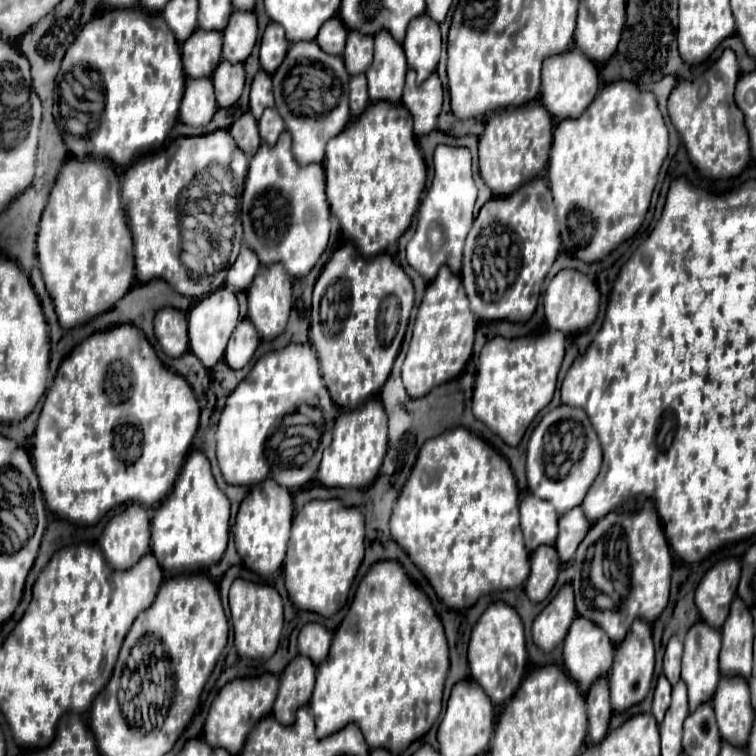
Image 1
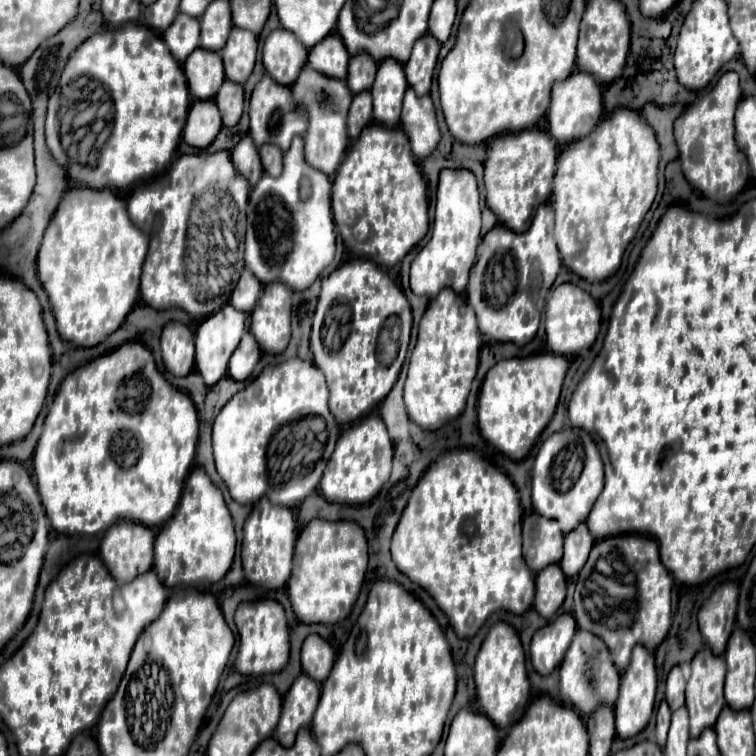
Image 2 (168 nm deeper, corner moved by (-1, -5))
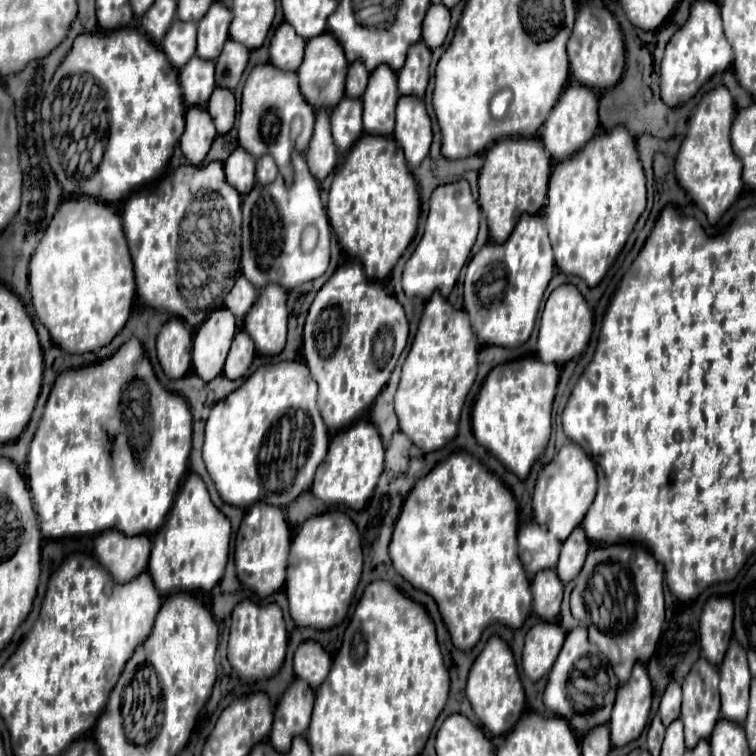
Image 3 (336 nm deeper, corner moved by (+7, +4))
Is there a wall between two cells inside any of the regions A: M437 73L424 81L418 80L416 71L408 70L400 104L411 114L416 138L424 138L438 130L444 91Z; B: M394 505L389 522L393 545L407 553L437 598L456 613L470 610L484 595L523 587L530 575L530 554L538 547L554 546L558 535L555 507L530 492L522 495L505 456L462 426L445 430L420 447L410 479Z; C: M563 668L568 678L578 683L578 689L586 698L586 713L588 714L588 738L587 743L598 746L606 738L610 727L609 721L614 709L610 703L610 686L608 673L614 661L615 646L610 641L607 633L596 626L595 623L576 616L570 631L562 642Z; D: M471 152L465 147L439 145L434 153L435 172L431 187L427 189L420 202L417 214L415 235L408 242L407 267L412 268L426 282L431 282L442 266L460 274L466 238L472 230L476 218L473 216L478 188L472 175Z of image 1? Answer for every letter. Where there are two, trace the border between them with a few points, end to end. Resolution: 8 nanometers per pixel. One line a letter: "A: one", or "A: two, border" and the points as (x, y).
A: one
B: two, border (521, 494), (519, 498), (519, 529), (523, 537), (524, 547), (530, 553)
C: two, border (607, 677), (600, 677), (588, 689), (585, 696)
D: one

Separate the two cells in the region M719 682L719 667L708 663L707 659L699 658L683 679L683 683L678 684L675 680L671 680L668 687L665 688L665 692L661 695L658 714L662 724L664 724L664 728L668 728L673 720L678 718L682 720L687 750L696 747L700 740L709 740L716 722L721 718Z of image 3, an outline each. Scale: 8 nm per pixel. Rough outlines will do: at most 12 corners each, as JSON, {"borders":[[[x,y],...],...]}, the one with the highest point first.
{"borders":[[[699,658],[681,683],[685,747],[721,718],[719,667]],[[671,680],[661,695],[659,716],[668,728],[680,718],[681,684]]]}

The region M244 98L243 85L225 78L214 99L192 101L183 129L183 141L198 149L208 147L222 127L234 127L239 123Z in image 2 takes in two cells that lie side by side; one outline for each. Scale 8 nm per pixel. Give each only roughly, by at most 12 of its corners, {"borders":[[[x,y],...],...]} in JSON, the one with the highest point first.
{"borders":[[[224,79],[213,99],[223,127],[236,126],[245,103],[243,85]],[[211,100],[192,101],[183,141],[204,149],[223,124]]]}

